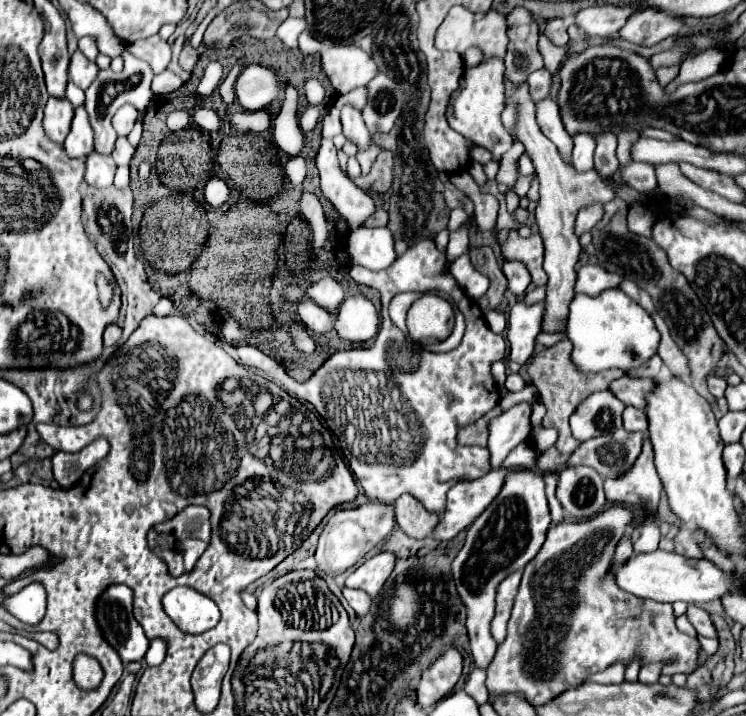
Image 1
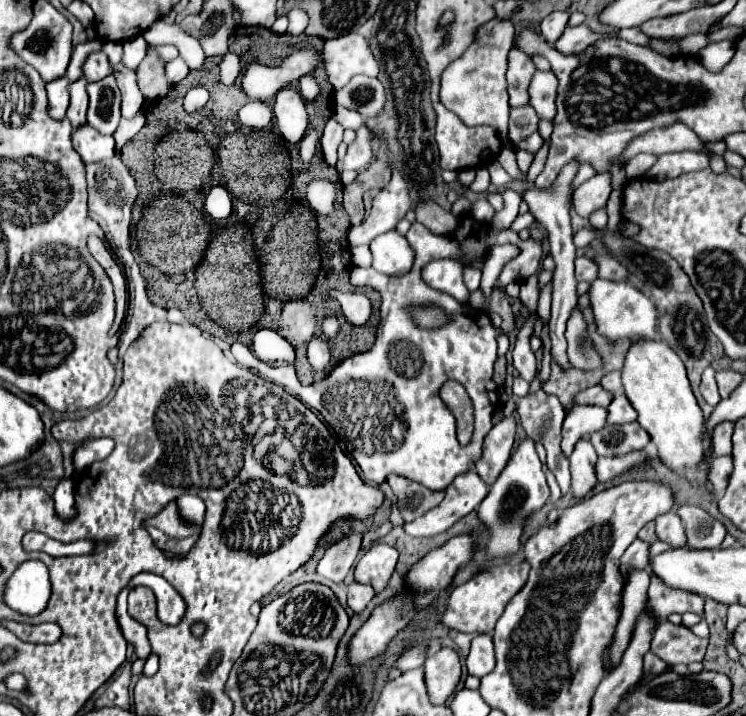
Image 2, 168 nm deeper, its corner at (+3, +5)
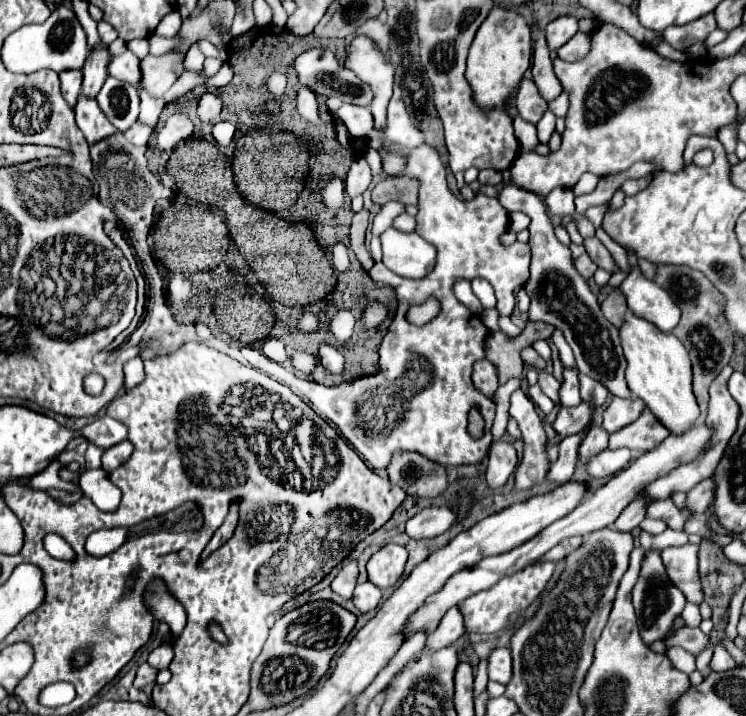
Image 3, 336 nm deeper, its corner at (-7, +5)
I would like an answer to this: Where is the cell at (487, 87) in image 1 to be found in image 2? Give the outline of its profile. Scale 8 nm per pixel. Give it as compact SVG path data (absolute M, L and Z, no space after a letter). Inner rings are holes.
M497 18L483 24L477 30L477 40L461 56L449 64L441 76L441 104L461 118L467 126L491 126L497 130L499 138L507 138L507 118L509 118L509 98L507 98L507 54L513 48L515 26L511 22L499 22ZM481 46L481 48L479 48Z

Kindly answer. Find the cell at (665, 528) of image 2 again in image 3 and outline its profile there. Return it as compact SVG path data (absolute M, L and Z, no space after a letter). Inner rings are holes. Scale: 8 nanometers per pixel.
M671 498L651 500L651 504L649 504L649 508L647 508L647 516L649 516L649 518L665 520L665 522L669 524L669 528L673 528L673 530L683 530L685 516L683 516L681 510L673 504Z

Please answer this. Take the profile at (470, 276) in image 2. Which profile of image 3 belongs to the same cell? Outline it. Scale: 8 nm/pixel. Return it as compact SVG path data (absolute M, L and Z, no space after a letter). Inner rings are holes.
M473 280L471 286L473 286L473 292L481 300L481 304L483 304L485 310L495 306L495 294L493 294L491 284L487 284L487 280Z

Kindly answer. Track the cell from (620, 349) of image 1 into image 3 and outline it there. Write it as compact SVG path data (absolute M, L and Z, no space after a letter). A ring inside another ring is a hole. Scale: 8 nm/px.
M631 258L629 262L631 274L621 284L621 290L627 296L629 310L635 316L643 316L647 322L653 322L659 330L671 332L679 322L679 306L661 286L641 274L637 258Z

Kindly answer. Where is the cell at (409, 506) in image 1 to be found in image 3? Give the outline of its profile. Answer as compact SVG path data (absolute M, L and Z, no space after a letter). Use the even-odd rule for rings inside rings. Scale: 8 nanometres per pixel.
M397 450L387 466L387 474L393 484L415 498L435 498L447 488L445 468L417 452Z

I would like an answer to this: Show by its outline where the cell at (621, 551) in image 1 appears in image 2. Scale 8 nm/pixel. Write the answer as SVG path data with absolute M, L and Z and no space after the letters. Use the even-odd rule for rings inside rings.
M629 570L625 574L625 590L623 590L623 610L621 610L621 620L617 624L615 640L609 650L609 668L615 668L621 662L621 656L625 648L629 646L629 640L633 636L633 628L637 618L641 616L645 602L647 602L647 588L649 588L651 576L645 570Z

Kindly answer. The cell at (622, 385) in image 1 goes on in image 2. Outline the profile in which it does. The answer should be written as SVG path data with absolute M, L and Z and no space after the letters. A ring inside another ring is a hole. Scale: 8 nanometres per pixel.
M593 386L585 392L579 392L575 396L575 402L573 404L597 404L597 406L603 406L607 408L613 400L613 394L609 390L605 390L603 386Z

